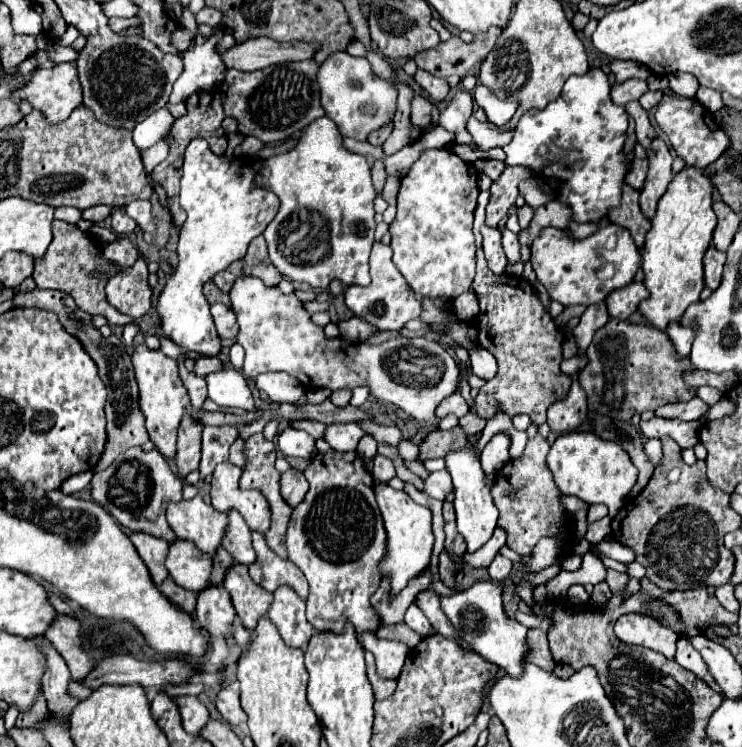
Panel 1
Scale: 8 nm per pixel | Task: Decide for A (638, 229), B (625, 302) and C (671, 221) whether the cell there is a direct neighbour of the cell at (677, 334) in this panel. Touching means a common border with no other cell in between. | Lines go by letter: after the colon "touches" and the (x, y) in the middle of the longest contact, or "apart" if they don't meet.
A: apart
B: apart
C: touches (671, 323)

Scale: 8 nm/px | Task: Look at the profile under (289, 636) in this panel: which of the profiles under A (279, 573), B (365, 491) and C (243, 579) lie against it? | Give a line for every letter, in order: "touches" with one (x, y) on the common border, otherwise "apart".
A: touches (292, 590)
B: touches (307, 618)
C: touches (270, 605)

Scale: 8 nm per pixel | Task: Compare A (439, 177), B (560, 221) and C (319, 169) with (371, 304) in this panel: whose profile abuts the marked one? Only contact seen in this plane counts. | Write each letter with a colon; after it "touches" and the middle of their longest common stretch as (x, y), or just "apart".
A: touches (401, 274)
B: apart
C: touches (368, 271)

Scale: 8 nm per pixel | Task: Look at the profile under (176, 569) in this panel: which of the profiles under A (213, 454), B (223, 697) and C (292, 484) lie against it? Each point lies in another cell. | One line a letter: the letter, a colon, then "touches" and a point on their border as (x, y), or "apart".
A: apart
B: apart
C: apart

